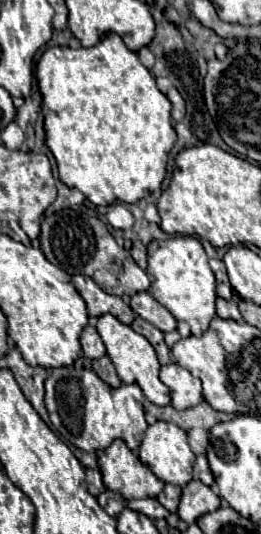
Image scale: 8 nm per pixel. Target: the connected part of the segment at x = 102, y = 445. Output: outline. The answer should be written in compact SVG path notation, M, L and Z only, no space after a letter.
M57 368L49 374L49 378L45 380L45 406L49 410L49 420L53 424L53 428L59 432L59 436L73 444L75 448L87 450L87 452L95 452L95 450L105 450L115 438L125 440L125 444L135 450L139 448L147 422L145 422L145 412L143 412L143 392L137 384L121 384L119 388L111 388L107 386L93 370L87 368Z

